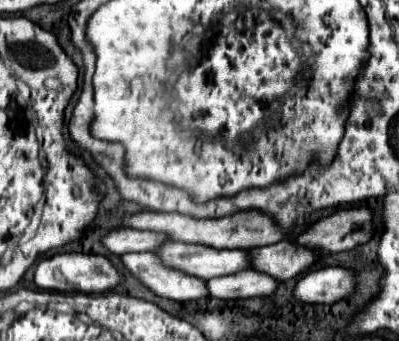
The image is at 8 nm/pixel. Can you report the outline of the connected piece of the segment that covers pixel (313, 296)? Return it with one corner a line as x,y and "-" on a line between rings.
329,266
305,272
293,288
293,296
305,304
333,304
353,292
353,272

